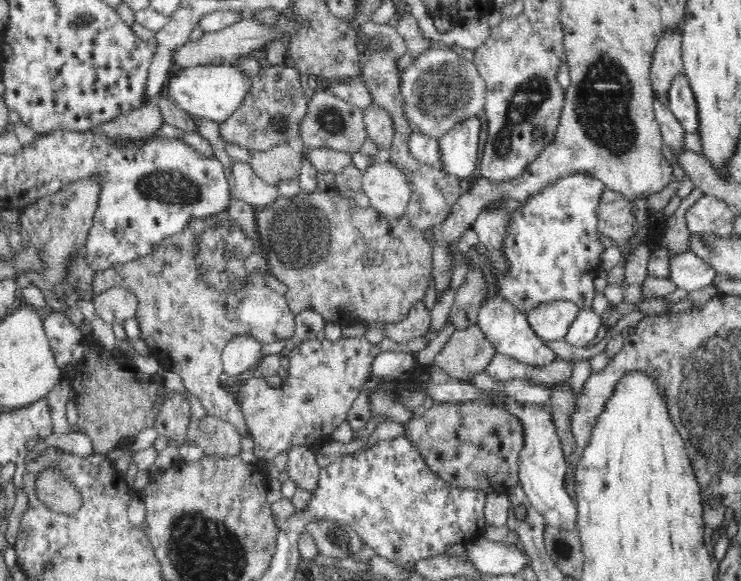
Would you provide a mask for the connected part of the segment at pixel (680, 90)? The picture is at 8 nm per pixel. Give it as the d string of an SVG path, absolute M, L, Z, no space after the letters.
M678 73L669 90L670 110L687 132L698 132L700 109L688 77Z

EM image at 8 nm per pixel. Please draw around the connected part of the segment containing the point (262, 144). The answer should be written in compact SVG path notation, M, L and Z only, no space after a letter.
M268 65L262 68L258 74L253 78L252 86L248 94L242 101L242 106L239 111L236 111L229 119L218 127L218 133L222 140L229 142L238 141L242 146L249 149L254 148L258 150L266 150L270 146L276 146L282 142L290 142L297 144L298 137L298 122L302 120L302 116L307 112L307 96L309 89L303 82L304 77L298 69L291 65Z

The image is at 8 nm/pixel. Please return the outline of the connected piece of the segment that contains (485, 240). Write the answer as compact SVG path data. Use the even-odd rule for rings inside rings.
M490 205L481 210L472 225L477 233L479 242L484 244L489 252L491 264L495 272L502 272L506 268L506 259L500 253L500 244L504 240L504 232L510 220L510 211L504 207L492 208Z

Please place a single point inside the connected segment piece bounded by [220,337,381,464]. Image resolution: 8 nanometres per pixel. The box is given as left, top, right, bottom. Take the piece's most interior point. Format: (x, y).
(325, 378)

